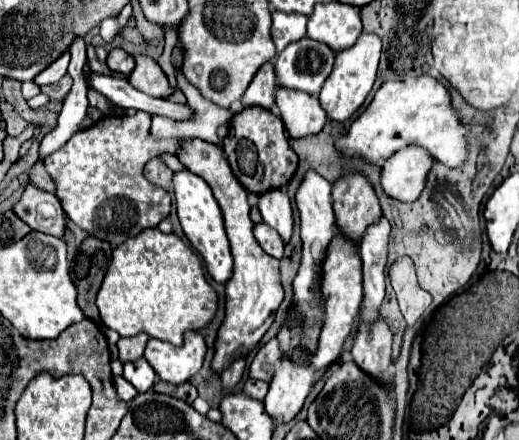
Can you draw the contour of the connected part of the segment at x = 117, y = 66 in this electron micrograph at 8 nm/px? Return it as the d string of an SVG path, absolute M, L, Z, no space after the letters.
M111 49L107 55L107 67L115 73L123 73L129 75L135 69L135 61L129 53L125 53L123 49Z

